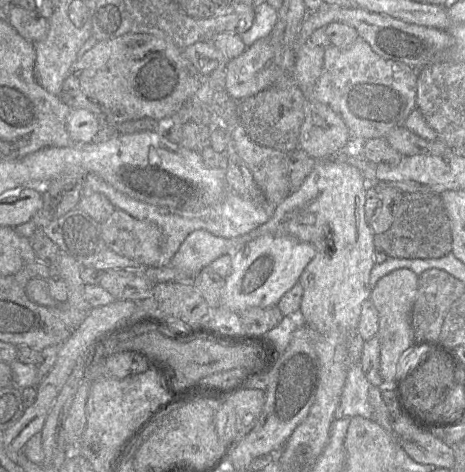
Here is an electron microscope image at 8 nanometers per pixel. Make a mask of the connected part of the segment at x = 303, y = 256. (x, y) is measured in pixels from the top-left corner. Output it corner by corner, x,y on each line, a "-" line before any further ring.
264,235
250,241
236,254
231,255
232,271
225,279
220,307
238,313
250,307
278,306
281,297
299,281
303,270
315,255
316,249
312,244
300,242
287,236

